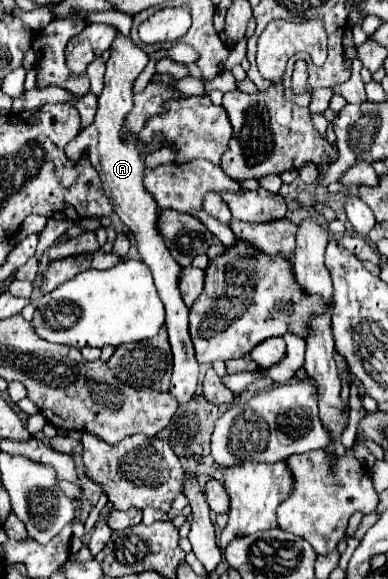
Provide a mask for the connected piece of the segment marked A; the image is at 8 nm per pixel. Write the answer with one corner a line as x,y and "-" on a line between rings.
117,36
117,40
113,42
113,52
111,58
107,60
107,72
105,72
105,88
103,92
97,96
99,108
95,114
95,120
91,126
87,126
73,142
69,142
65,146
65,154
69,154
69,158
77,160
81,156
81,150
91,150
91,164
95,166
95,170
101,176
103,182
103,190
107,194
107,198
113,202
115,214
129,226
129,230
133,232
135,240
137,240
137,248
141,254
141,260
149,266
159,298
165,306
165,326
169,330
169,342
171,342
171,352
173,352
173,376
171,376
171,388
169,392
177,398
179,404
185,404
197,390
197,382
199,382
199,364
195,360
195,352
193,352
193,342
189,338
189,308
183,304
181,300
181,292
179,292
179,272
181,266
177,262
173,262
173,256
169,254
163,236
157,232
157,204
151,198
151,194
147,194
145,186
143,186
143,168
145,162
135,146
135,142
127,140
123,142
121,136
121,128
125,122
125,114
133,108
133,82
135,78
143,72
143,68
147,66
149,58
147,54
137,48
131,38
125,36

